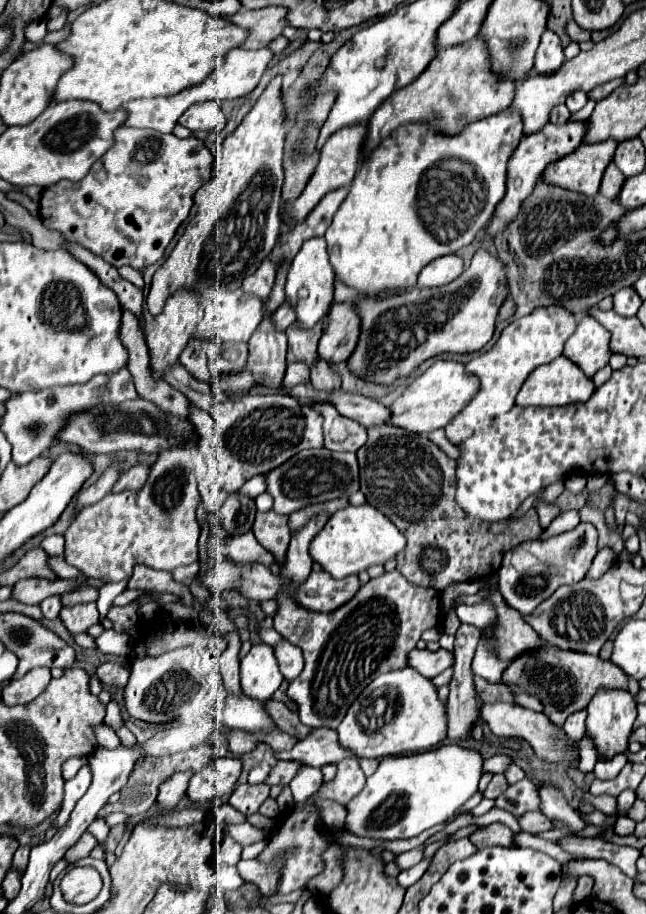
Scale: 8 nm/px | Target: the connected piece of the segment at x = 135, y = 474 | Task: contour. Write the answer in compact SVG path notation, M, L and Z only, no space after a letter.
M135 464L133 468L125 470L119 478L119 482L113 486L113 492L121 492L121 490L133 490L139 492L139 488L143 488L147 476L151 474L151 466L147 464Z

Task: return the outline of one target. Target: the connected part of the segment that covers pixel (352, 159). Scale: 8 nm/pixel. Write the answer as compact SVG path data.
M359 124L359 128L343 128L343 132L335 132L335 136L331 136L331 140L327 140L327 144L323 146L323 152L319 152L319 162L317 168L313 170L309 182L305 184L305 188L301 190L301 194L297 198L291 198L285 202L285 210L281 214L281 220L285 226L295 228L297 224L301 224L307 214L319 204L319 200L341 186L349 186L355 178L355 172L359 170L359 152L361 152L361 144L363 144L363 136L365 136L365 124Z

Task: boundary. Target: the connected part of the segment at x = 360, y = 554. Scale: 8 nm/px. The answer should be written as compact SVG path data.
M363 504L347 506L345 510L335 512L309 548L313 560L319 562L323 570L327 570L333 578L345 578L359 574L373 564L385 564L387 560L393 560L405 548L405 544L405 536L395 528L395 524L391 524L391 520L387 520L387 516L383 516L377 508Z

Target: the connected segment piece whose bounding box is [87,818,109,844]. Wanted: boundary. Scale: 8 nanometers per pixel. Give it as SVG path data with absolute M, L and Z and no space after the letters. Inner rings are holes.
M97 818L97 820L87 828L87 832L91 832L91 834L97 838L97 842L101 844L101 842L107 838L107 834L109 834L109 826L105 824L103 818Z

